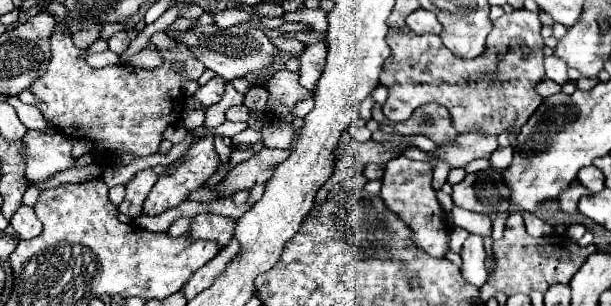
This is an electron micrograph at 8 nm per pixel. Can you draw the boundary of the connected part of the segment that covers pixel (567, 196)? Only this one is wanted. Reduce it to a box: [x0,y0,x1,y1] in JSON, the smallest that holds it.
[558,181,590,215]

